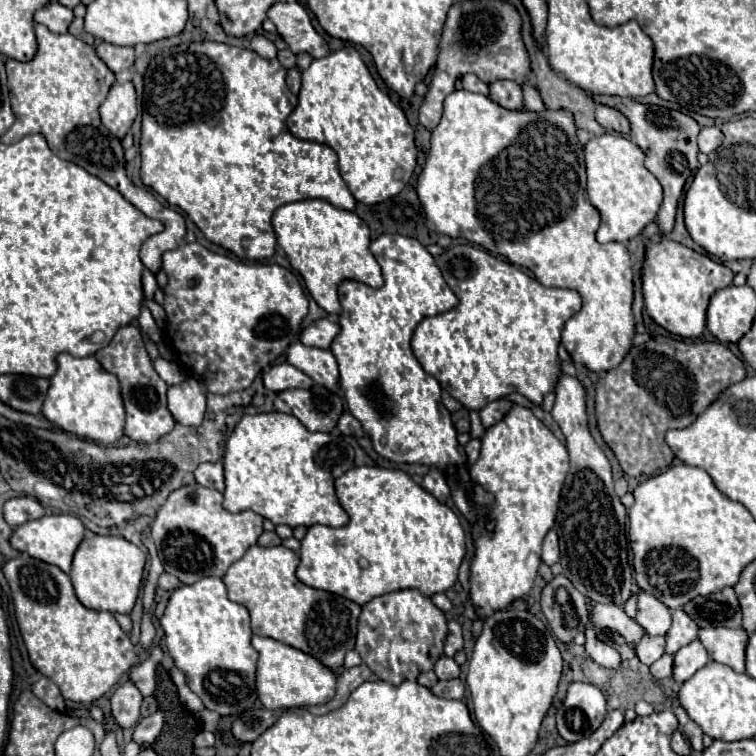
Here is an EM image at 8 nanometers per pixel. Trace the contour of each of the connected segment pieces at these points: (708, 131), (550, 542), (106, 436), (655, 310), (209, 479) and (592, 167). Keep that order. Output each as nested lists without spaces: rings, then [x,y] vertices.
[[[703,127],[699,133],[699,151],[709,155],[721,145],[721,141],[723,141],[723,133],[719,127]]]
[[[551,529],[543,541],[543,555],[541,555],[543,563],[553,565],[559,561],[559,541],[557,541],[557,533]]]
[[[61,353],[57,357],[57,373],[51,377],[51,387],[43,403],[43,415],[67,433],[95,443],[113,445],[125,435],[125,405],[119,379],[105,371],[95,357],[73,357]]]
[[[657,239],[647,245],[643,267],[643,297],[649,317],[673,335],[699,339],[707,327],[707,307],[711,297],[733,283],[733,271],[709,255],[697,253],[671,239]]]
[[[221,461],[217,463],[201,463],[193,473],[197,483],[203,487],[213,487],[217,491],[225,491],[225,477],[221,477]]]
[[[605,133],[603,137],[593,137],[585,145],[585,165],[587,165],[587,193],[591,203],[601,213],[601,225],[597,229],[597,241],[627,243],[637,237],[651,221],[655,221],[661,201],[663,187],[643,165],[645,153],[631,139],[623,135]]]

